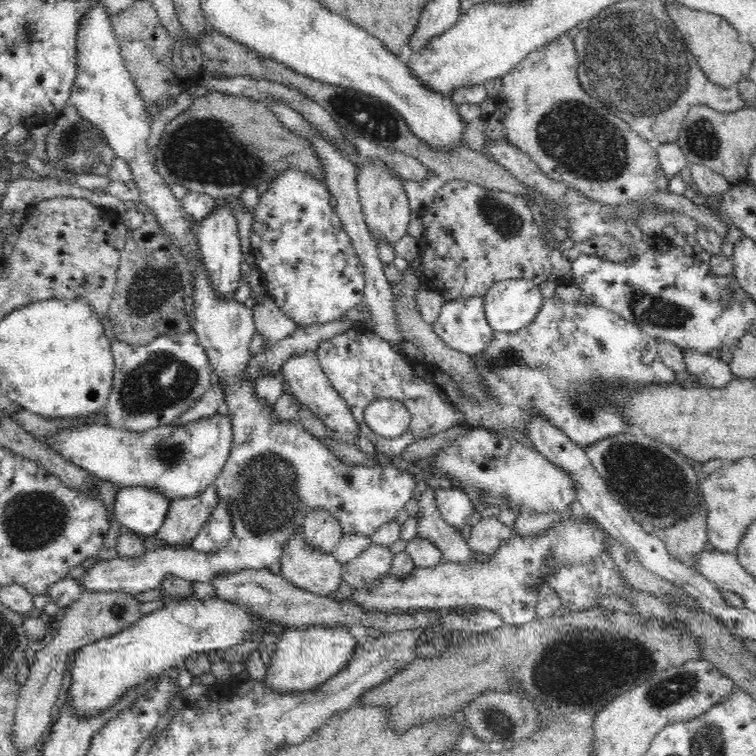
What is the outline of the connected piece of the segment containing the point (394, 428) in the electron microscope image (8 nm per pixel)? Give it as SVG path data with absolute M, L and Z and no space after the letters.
M380 399L365 408L363 420L378 436L393 439L406 432L411 416L402 401Z

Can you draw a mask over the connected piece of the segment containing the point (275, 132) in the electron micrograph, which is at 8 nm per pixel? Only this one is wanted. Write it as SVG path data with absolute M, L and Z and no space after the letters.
M210 91L204 96L194 98L182 114L166 125L152 157L156 170L167 184L182 184L189 191L207 194L216 200L236 198L249 186L262 190L286 169L310 173L325 185L325 170L310 141L286 128L264 102L224 92Z

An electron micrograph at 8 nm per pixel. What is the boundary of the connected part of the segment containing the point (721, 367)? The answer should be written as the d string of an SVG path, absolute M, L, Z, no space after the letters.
M683 351L683 358L689 376L709 387L726 386L734 375L727 363L716 354Z

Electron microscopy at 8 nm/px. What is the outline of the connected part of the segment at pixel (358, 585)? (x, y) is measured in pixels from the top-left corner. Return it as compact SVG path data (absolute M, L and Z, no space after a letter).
M371 544L355 560L342 565L342 580L355 590L366 590L389 574L394 555L388 547Z

